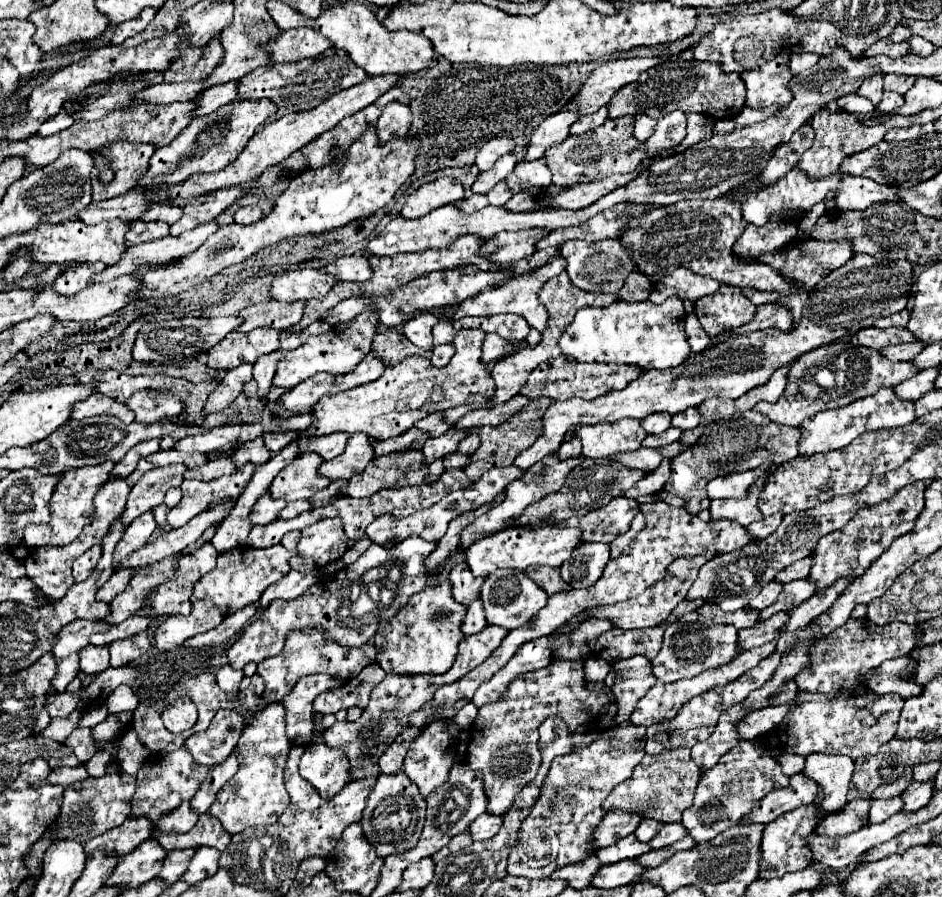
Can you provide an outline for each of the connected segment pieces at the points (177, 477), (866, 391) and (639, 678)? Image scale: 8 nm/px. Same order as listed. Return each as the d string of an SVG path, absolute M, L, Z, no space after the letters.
M169 465L145 473L145 477L141 477L141 481L137 481L129 493L125 511L121 515L121 525L129 527L133 519L161 505L165 491L172 487L179 487L183 482L184 478L179 469L181 465Z
M833 343L825 349L809 351L801 355L789 369L789 379L785 393L777 403L757 403L753 409L761 415L769 417L779 425L799 427L805 419L811 419L817 411L845 407L855 399L877 393L881 387L895 387L897 383L917 375L917 367L913 363L893 363L883 357L877 349L869 347L851 347L849 343Z
M635 655L629 659L619 659L611 665L605 683L617 699L617 715L613 717L613 725L629 719L635 703L651 689L655 681L657 679L653 677L651 661L647 657Z

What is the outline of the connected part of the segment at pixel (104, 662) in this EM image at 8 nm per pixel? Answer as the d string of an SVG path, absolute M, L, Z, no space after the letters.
M85 645L79 653L79 659L81 659L81 671L85 675L97 675L109 667L109 647Z

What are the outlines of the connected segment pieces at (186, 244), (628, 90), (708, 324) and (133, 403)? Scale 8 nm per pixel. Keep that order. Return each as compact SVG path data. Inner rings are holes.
M207 221L207 223L197 225L191 231L185 231L179 237L167 235L167 237L157 239L157 241L129 245L129 249L125 251L125 257L121 257L121 261L117 265L107 267L105 271L97 273L97 277L93 277L93 281L111 281L119 275L131 273L137 265L143 265L143 263L163 265L169 259L185 257L185 253L191 253L193 249L199 249L207 241L207 237L213 235L217 229L219 229L217 221Z
M669 59L657 67L647 69L633 85L625 85L617 97L609 103L609 117L647 113L655 119L669 115L671 111L703 113L717 119L733 119L745 105L745 83L739 73L725 73L719 63L713 61L683 61Z
M721 285L717 293L695 301L695 315L709 339L737 329L755 317L757 307L741 293L739 287Z
M151 389L133 393L125 403L129 405L129 409L133 409L135 421L144 424L153 424L183 411L183 403L179 397Z

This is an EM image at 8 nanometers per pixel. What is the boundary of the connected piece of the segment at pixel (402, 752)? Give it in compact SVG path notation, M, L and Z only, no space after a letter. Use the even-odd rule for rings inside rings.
M407 727L405 733L403 733L403 737L399 735L399 737L389 745L389 749L387 749L387 751L381 755L381 759L379 759L381 773L385 773L385 775L395 775L395 773L399 773L399 771L403 769L403 759L405 759L405 755L407 755L413 739L417 737L417 733L419 733L419 729L415 731L413 727Z

